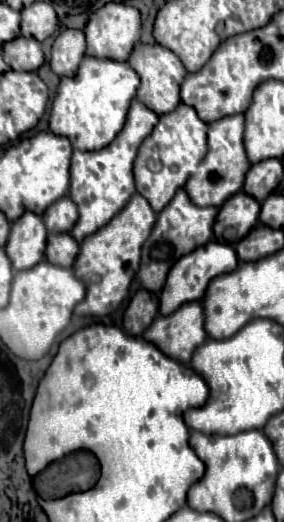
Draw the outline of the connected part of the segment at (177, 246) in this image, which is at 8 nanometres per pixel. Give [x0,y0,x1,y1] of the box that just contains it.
[138,188,218,292]

